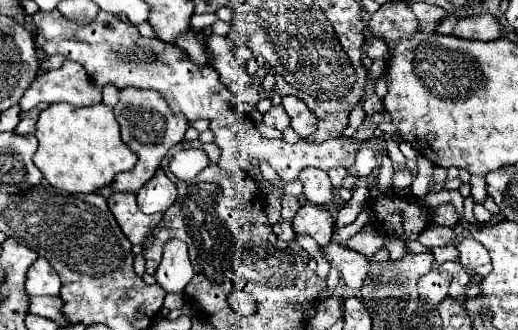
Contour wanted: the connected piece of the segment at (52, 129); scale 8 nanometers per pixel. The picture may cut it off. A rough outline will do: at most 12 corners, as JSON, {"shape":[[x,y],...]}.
{"shape":[[104,102],[40,112],[34,164],[96,192],[136,154]]}

